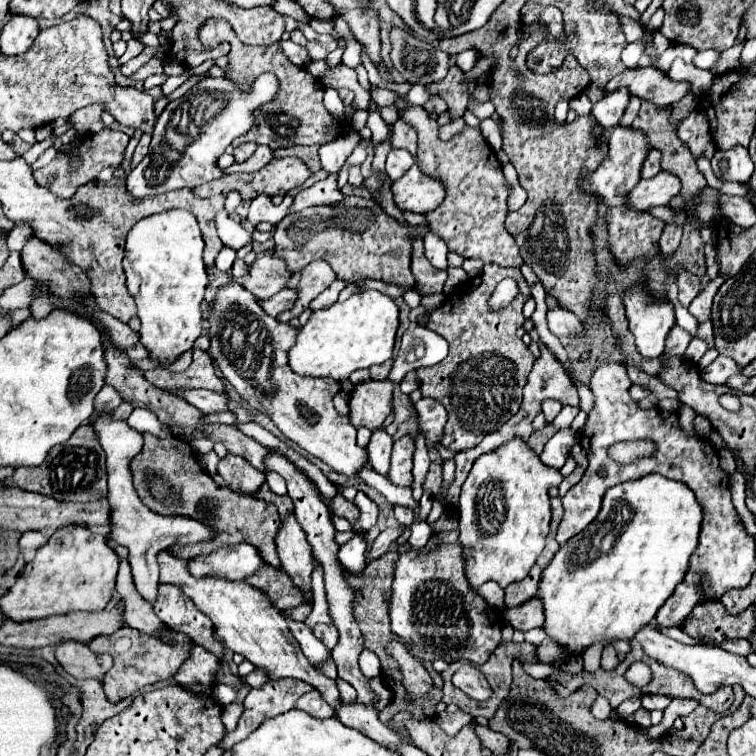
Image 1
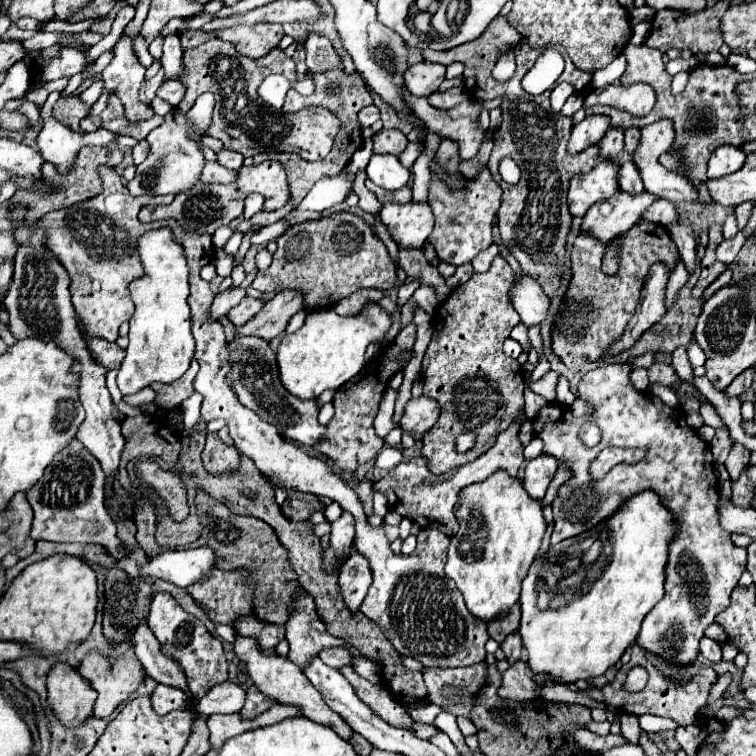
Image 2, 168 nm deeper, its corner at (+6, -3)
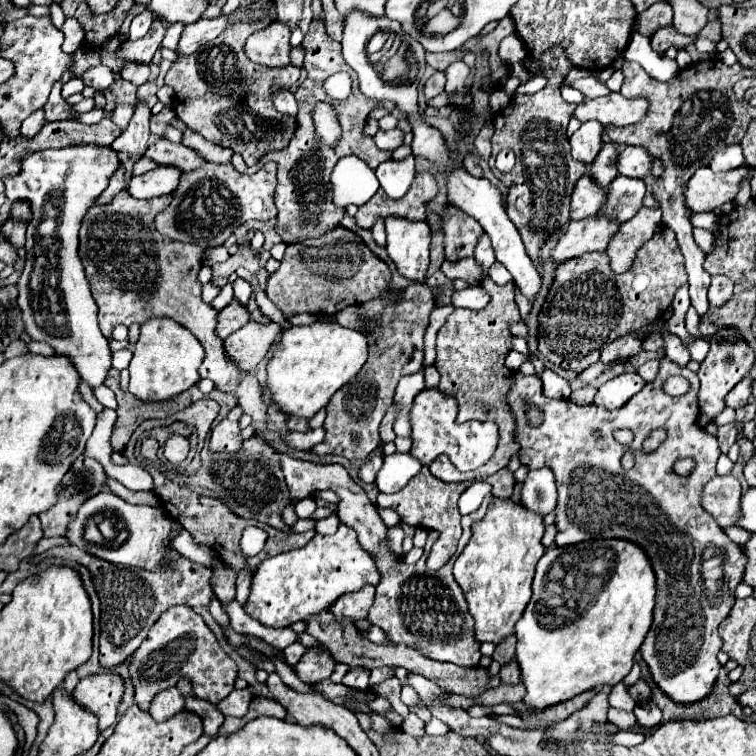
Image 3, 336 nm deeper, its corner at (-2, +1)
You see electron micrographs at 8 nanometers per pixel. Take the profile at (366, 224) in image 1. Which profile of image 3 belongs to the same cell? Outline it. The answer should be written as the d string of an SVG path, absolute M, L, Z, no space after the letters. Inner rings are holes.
M336 227L324 237L288 245L280 269L268 279L266 295L284 315L334 315L344 307L362 305L364 301L380 297L380 293L386 291L388 285L388 265L374 257L372 251L362 245L356 233L344 227Z

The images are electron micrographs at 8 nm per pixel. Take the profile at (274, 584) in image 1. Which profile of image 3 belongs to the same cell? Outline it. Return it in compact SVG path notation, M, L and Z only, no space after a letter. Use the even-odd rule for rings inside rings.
M74 545L66 547L52 547L42 555L34 557L34 565L48 559L70 559L84 565L94 581L96 593L100 597L100 665L110 669L114 665L124 663L132 653L140 647L146 639L150 627L172 605L188 605L188 607L208 607L210 597L214 595L210 587L210 569L198 565L186 557L182 557L174 547L166 547L164 567L160 571L146 571L146 569L132 569L124 565L112 565L104 559L96 559Z

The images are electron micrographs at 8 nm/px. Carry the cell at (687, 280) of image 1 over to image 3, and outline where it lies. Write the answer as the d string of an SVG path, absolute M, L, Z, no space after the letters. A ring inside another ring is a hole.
M714 275L710 291L708 291L710 307L722 307L724 303L728 303L728 299L732 297L732 289L734 289L732 279L728 279L724 275Z

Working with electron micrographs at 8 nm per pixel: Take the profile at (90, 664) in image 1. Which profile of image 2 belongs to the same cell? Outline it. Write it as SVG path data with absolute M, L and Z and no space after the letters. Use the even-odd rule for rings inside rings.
M60 661L48 673L48 703L56 711L58 719L76 727L92 715L96 691L90 681L78 673L76 667Z

